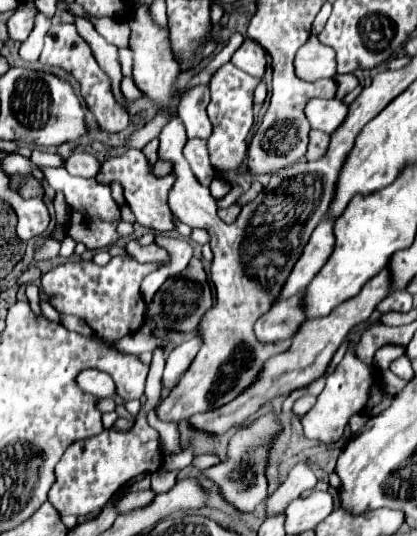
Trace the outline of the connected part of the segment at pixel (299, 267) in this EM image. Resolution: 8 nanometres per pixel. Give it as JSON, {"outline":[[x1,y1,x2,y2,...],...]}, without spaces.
{"outline":[[321,221,315,227,309,243,305,245,303,255,295,263,291,275,287,277,287,281,285,281,285,285,283,285,281,293,279,293,279,299,289,299,289,297,293,297,293,295,297,295,299,291,305,289,305,285,315,275,315,271,319,271,323,261,327,261,327,257,331,255,333,243,335,243,333,223]]}

